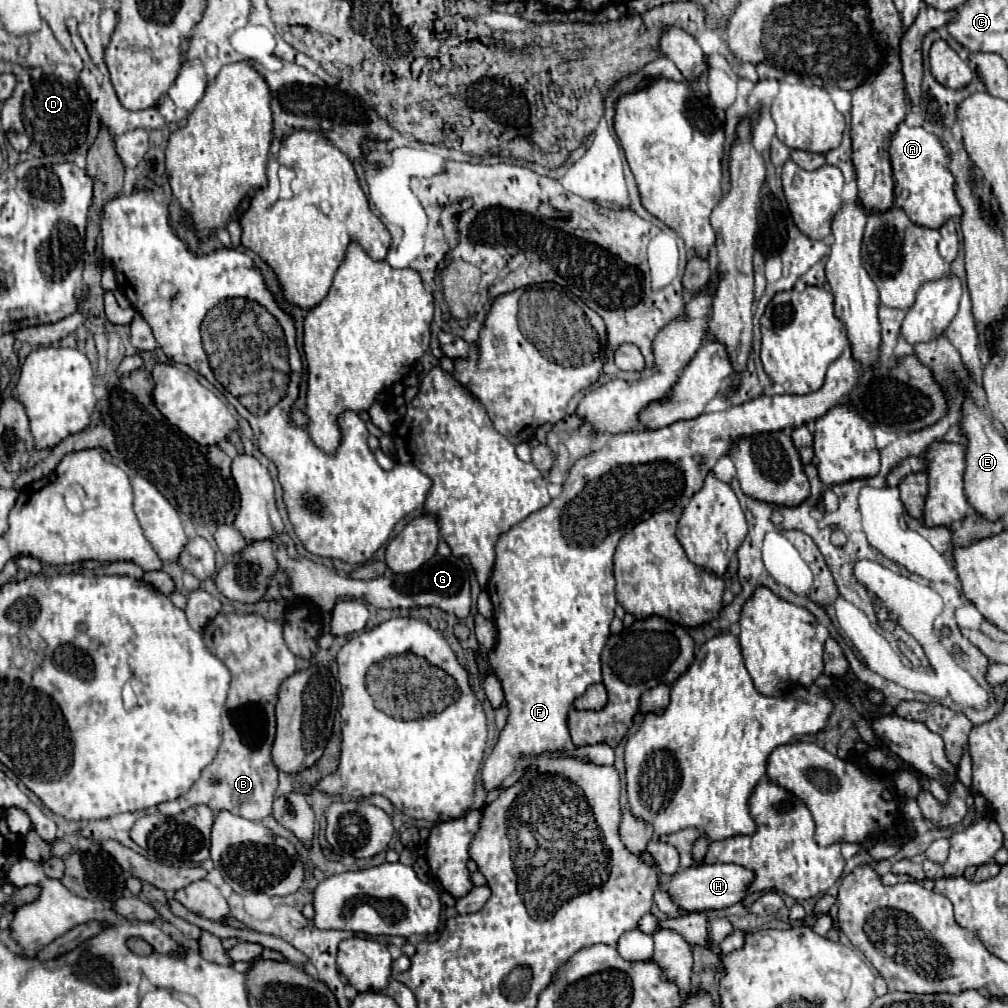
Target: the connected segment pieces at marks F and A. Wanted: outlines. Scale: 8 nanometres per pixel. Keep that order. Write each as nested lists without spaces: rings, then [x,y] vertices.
[[[845,348],[845,352],[829,366],[823,386],[815,392],[803,396],[763,394],[741,406],[729,406],[725,412],[701,414],[659,430],[633,430],[609,436],[603,448],[583,456],[583,460],[577,460],[571,466],[567,484],[563,484],[563,490],[555,500],[499,536],[495,544],[495,568],[487,584],[497,630],[497,642],[493,650],[489,650],[489,662],[503,686],[509,716],[491,756],[485,760],[481,770],[487,790],[497,788],[515,770],[519,760],[535,758],[545,752],[559,752],[571,744],[567,716],[573,710],[573,702],[587,690],[587,686],[601,682],[601,650],[609,638],[609,624],[617,606],[613,554],[619,540],[633,530],[637,522],[647,520],[647,512],[653,514],[669,510],[675,504],[685,506],[703,486],[707,472],[721,456],[729,454],[735,442],[753,434],[799,428],[809,420],[821,418],[851,392],[859,374],[859,364],[851,358],[851,350]]]
[[[899,124],[899,130],[891,138],[889,146],[893,176],[897,180],[897,192],[909,190],[909,198],[897,198],[897,206],[907,212],[907,216],[925,228],[941,228],[947,220],[961,216],[961,206],[955,196],[955,178],[949,172],[951,154],[947,152],[941,138],[923,126]]]

